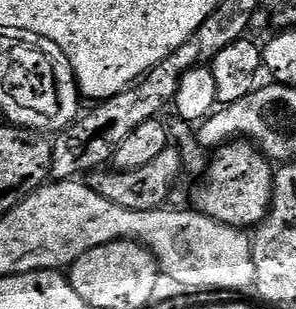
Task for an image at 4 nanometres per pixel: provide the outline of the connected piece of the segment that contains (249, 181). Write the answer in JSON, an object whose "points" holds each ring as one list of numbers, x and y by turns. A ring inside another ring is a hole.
{"points":[[234,140,226,142,212,155,209,172,200,183,196,209,228,226,256,228,264,222,273,205,273,181,275,166,252,142]]}

